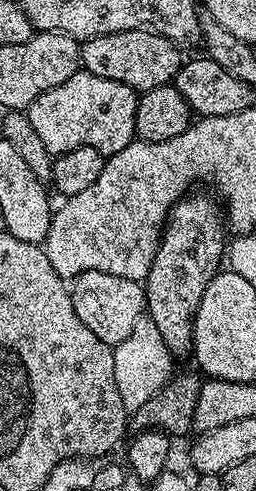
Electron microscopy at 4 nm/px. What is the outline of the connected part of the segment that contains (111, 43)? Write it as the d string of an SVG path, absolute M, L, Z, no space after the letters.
M132 29L111 35L86 37L80 42L80 46L80 68L84 72L115 79L138 91L170 84L183 64L182 50L171 39L152 33L150 29Z

